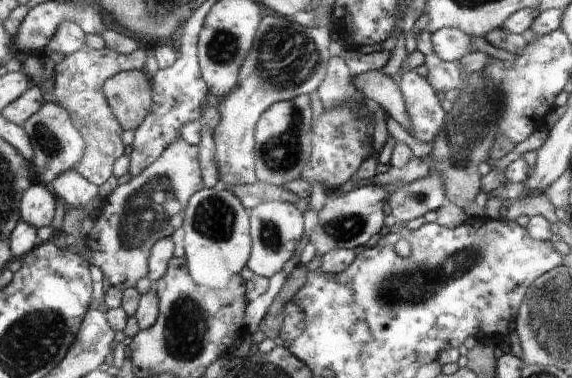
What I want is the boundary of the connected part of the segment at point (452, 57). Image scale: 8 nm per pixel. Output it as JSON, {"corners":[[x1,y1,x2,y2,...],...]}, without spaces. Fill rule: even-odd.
{"corners":[[442,28,430,34,435,54,444,61,459,62,466,54,475,50,473,37,460,28]]}

